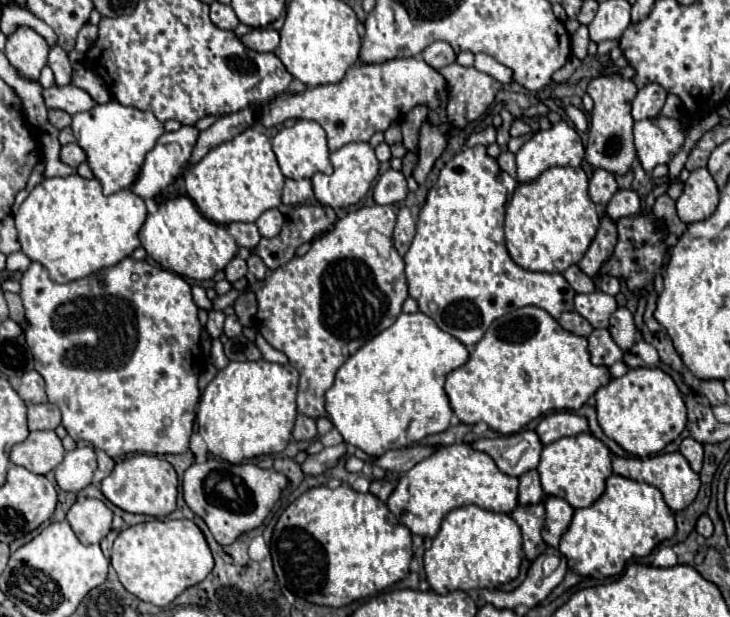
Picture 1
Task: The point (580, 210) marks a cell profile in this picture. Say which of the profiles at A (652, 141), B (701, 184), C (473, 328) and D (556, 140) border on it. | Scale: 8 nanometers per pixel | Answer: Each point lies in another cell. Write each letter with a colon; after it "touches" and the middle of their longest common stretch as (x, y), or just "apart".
A: apart
B: apart
C: touches (506, 245)
D: touches (550, 167)

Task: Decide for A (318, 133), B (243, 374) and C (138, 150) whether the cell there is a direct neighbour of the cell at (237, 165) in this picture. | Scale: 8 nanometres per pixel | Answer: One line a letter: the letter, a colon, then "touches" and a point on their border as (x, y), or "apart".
A: touches (276, 159)
B: apart
C: apart

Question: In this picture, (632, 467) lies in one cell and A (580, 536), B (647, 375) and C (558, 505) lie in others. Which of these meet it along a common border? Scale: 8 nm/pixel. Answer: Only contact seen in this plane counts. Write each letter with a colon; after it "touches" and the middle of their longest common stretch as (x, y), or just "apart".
A: touches (651, 485)
B: touches (646, 455)
C: apart

